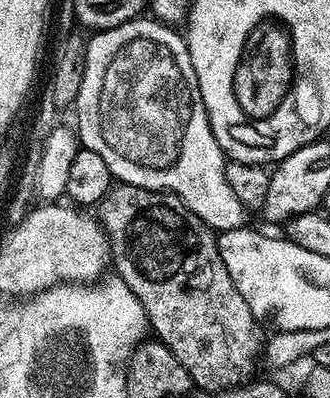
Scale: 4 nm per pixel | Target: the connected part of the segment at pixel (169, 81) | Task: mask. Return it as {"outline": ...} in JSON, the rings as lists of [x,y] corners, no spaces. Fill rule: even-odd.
{"outline":[[[142,16],[131,19],[127,24],[119,24],[119,28],[98,30],[86,41],[83,84],[79,88],[79,96],[75,103],[75,111],[77,110],[77,122],[75,121],[77,136],[80,145],[84,149],[91,152],[99,152],[99,157],[106,162],[107,168],[118,183],[126,186],[147,188],[148,190],[168,190],[170,194],[178,194],[187,204],[187,208],[191,212],[195,212],[195,216],[199,216],[205,221],[214,232],[239,229],[246,225],[247,220],[245,220],[245,217],[247,217],[247,211],[239,200],[239,196],[235,196],[235,192],[231,192],[231,184],[227,184],[227,176],[225,175],[227,155],[213,135],[213,129],[203,104],[203,96],[199,92],[199,80],[195,76],[195,68],[191,64],[189,46],[185,42],[184,37],[177,33],[178,31],[174,27],[167,26],[164,22],[158,22],[149,16]]]}

